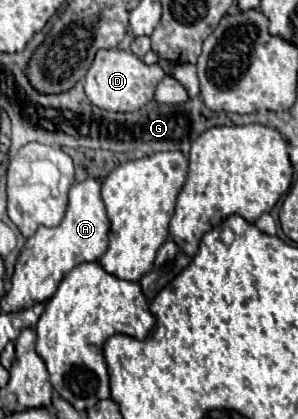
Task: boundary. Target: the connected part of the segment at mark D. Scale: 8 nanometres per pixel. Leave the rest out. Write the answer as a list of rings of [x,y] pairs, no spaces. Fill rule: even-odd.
[[[99,50],[89,72],[85,78],[85,94],[91,104],[99,106],[101,110],[111,112],[135,112],[141,106],[145,106],[149,100],[153,100],[155,88],[159,80],[163,80],[167,74],[159,64],[147,66],[143,64],[135,54],[127,50]]]

